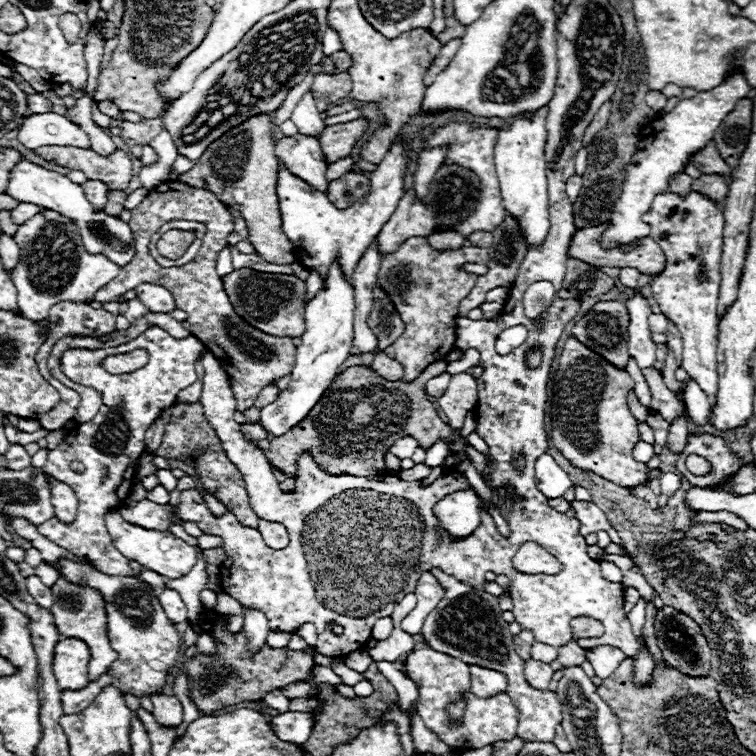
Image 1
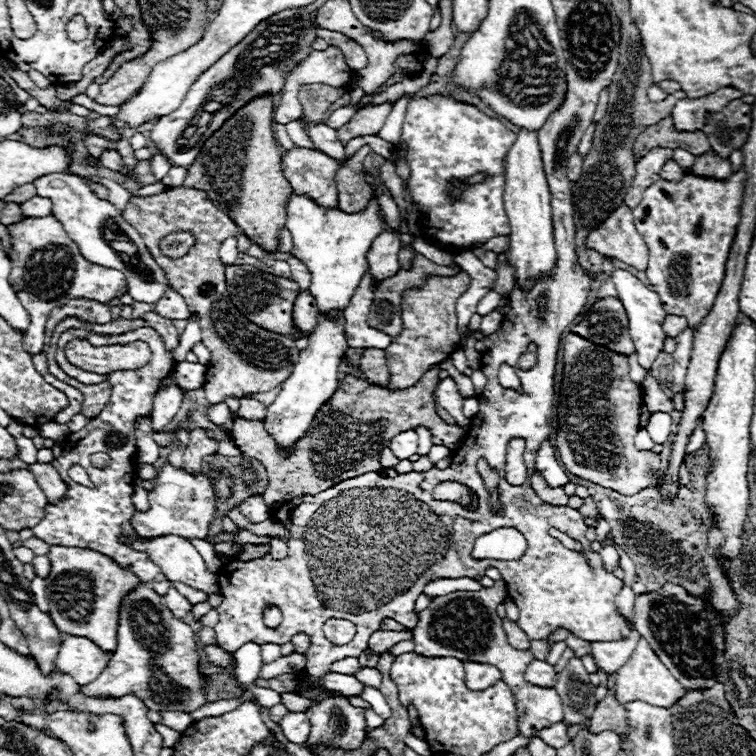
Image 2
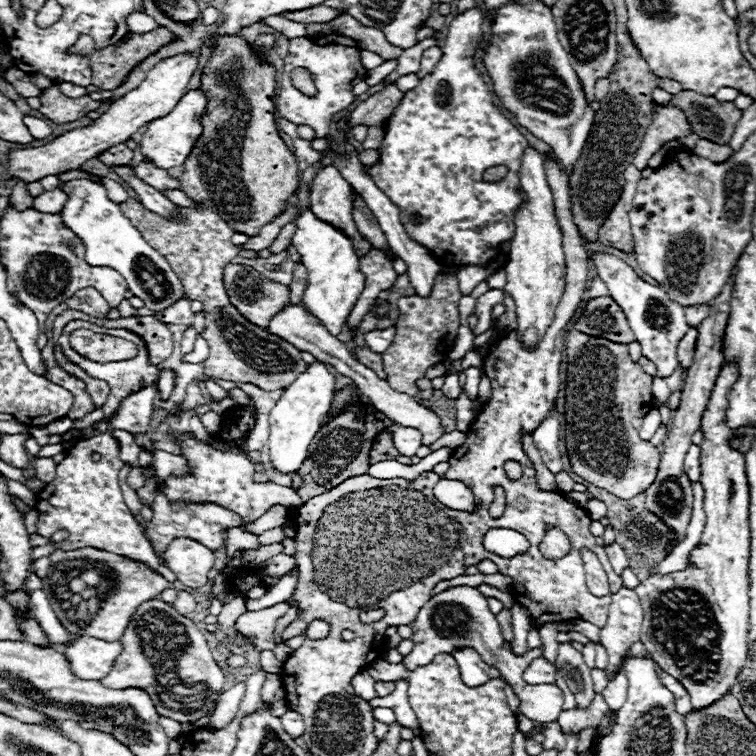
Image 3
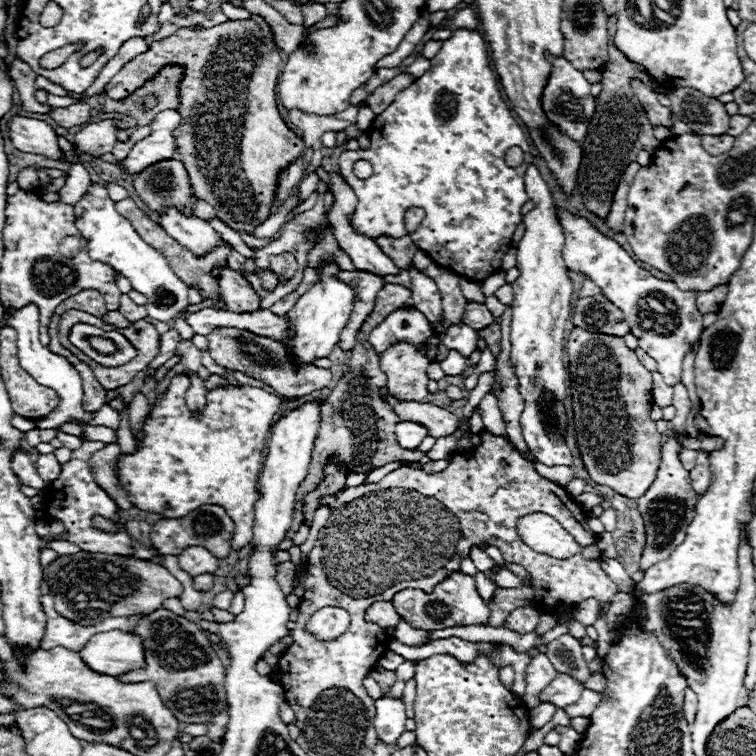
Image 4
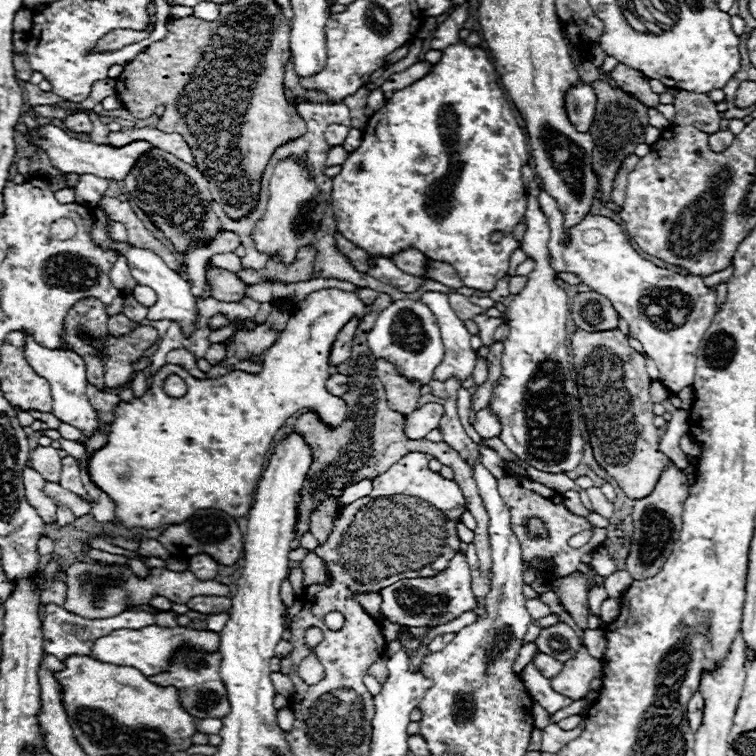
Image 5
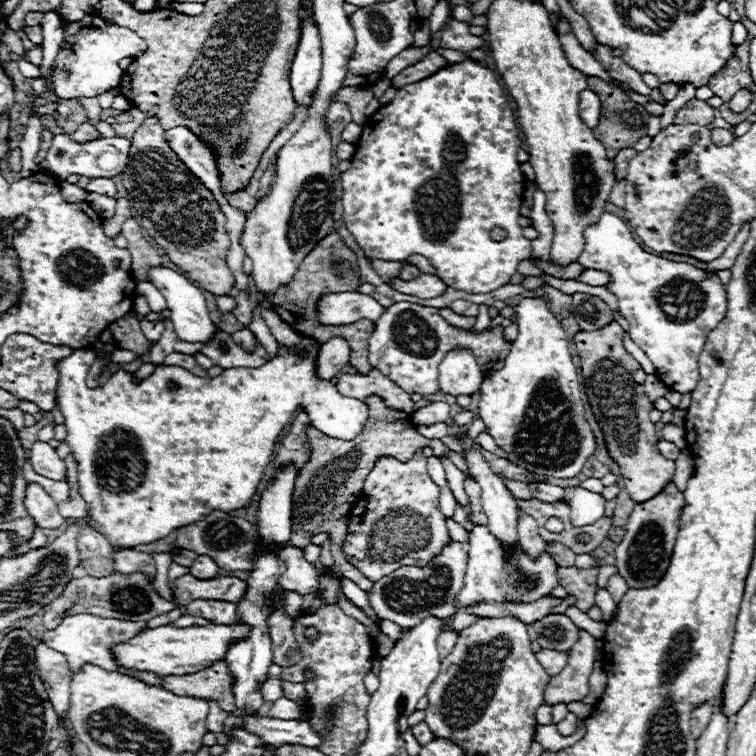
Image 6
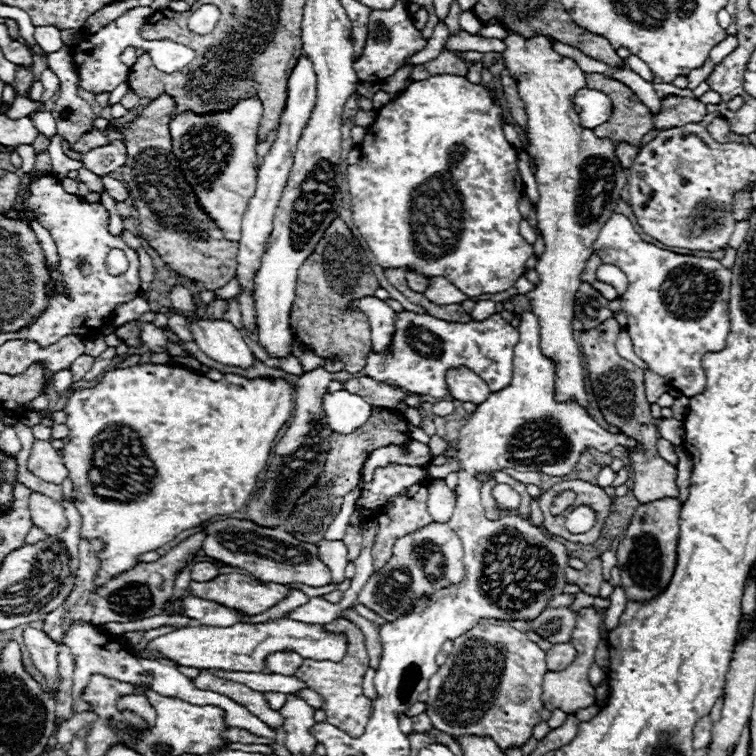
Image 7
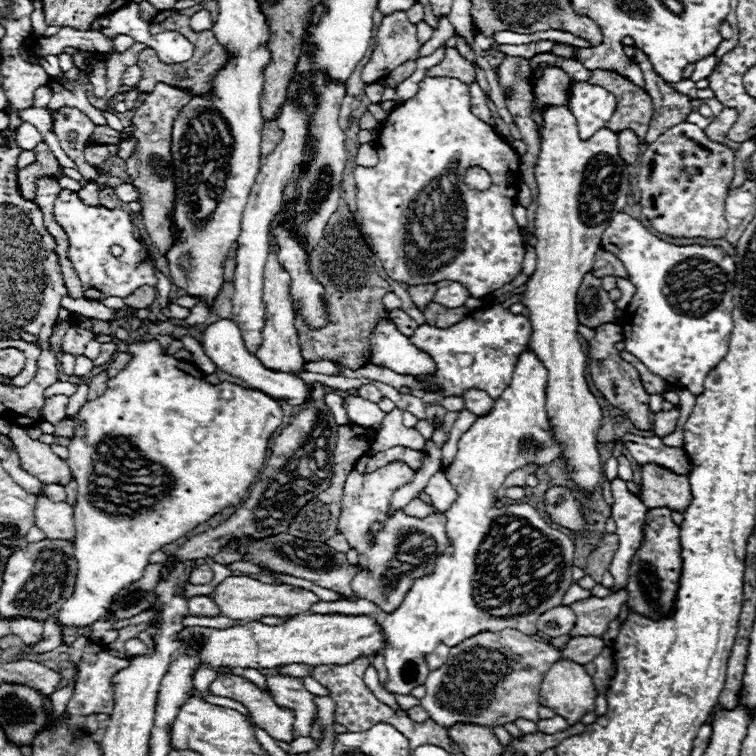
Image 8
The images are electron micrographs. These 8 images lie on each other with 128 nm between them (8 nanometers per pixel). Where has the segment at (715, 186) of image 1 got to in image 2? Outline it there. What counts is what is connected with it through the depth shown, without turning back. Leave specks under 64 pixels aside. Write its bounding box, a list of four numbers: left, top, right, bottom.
[692,152,732,180]

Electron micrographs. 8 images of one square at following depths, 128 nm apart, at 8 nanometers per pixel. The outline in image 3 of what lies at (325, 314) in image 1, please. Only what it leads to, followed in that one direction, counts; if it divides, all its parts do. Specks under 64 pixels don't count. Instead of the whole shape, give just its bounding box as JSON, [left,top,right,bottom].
[268,360,336,474]

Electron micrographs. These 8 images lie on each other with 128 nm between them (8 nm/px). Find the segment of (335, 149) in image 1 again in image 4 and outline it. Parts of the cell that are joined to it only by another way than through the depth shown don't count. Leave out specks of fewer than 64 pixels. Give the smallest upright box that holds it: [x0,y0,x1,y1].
[362,74,414,114]

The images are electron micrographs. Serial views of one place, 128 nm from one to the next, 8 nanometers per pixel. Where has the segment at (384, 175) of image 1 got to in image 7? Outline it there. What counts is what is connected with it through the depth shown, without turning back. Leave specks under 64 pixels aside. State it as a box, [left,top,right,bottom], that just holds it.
[62,296,394,586]

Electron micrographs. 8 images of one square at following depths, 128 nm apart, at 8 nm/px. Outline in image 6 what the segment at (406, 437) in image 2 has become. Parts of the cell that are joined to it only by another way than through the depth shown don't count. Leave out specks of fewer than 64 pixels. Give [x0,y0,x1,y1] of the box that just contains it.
[412,402,450,424]

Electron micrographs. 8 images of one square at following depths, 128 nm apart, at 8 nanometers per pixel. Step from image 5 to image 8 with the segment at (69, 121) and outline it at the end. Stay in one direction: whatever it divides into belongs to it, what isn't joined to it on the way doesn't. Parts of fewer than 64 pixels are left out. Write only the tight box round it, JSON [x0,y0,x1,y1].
[84,142,110,166]

